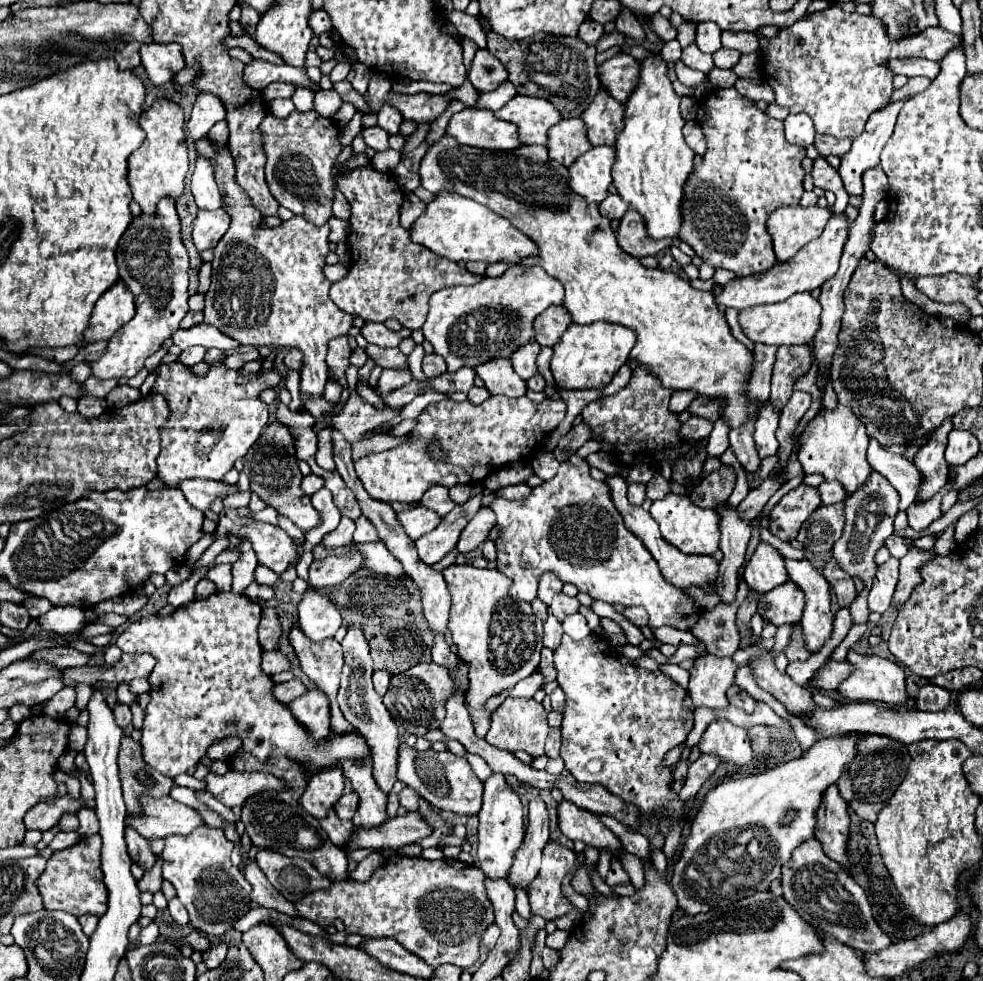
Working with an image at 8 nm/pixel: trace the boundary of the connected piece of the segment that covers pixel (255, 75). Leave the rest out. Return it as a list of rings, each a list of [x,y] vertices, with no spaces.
[[[253,60],[251,64],[245,66],[245,82],[249,82],[249,86],[263,90],[267,84],[271,82],[287,82],[293,86],[305,86],[313,92],[319,92],[321,88],[315,88],[313,82],[307,76],[307,70],[303,68],[295,68],[289,64],[269,64],[265,60]]]

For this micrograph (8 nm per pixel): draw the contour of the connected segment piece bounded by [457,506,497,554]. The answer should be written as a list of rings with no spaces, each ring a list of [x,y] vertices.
[[[483,506],[475,516],[473,520],[465,526],[459,542],[457,542],[457,550],[461,554],[467,554],[469,550],[475,550],[481,542],[485,542],[485,538],[489,536],[491,528],[497,524],[495,520],[495,514],[491,512],[491,508]]]

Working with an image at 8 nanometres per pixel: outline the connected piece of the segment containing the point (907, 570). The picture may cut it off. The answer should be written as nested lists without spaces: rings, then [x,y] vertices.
[[[911,548],[909,554],[905,554],[901,558],[901,566],[899,566],[899,582],[897,582],[897,590],[893,596],[893,604],[897,608],[901,608],[905,604],[905,600],[909,598],[909,594],[913,592],[913,588],[917,584],[921,584],[921,576],[919,576],[919,568],[923,566],[925,560],[933,558],[935,552],[933,550],[919,550],[919,548]]]

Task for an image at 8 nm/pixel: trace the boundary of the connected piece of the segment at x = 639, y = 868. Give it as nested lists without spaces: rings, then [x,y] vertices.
[[[626,850],[619,854],[619,860],[628,873],[632,885],[637,890],[641,889],[645,882],[644,868],[641,860]]]

